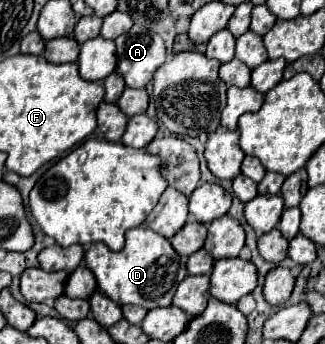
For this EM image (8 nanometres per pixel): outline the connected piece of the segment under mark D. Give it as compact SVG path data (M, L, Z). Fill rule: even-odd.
M133 227L121 251L111 251L105 243L91 243L85 251L85 265L93 271L99 289L119 305L141 305L145 309L169 307L177 285L189 275L187 259L181 257L171 243L149 227Z

